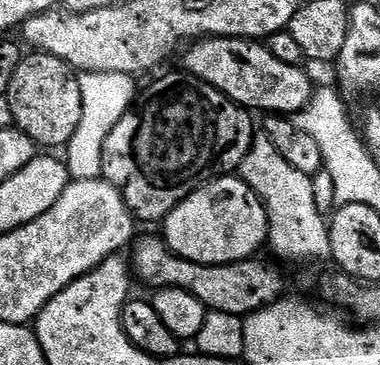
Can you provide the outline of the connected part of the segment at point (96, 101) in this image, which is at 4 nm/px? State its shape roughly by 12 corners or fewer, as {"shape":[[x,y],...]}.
{"shape":[[80,73],[82,123],[67,143],[77,181],[102,174],[106,135],[133,108],[126,73]]}

